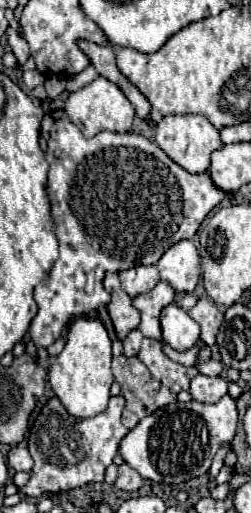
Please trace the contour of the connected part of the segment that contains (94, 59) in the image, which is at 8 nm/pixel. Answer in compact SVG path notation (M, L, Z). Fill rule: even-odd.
M78 40L80 50L90 58L90 64L96 68L96 72L104 78L108 78L110 82L114 82L124 94L126 98L132 102L132 106L136 108L136 116L138 118L148 118L150 112L150 102L146 100L146 96L142 96L142 92L118 70L116 60L114 60L114 48L110 44L100 46L100 44L92 44L88 40Z

